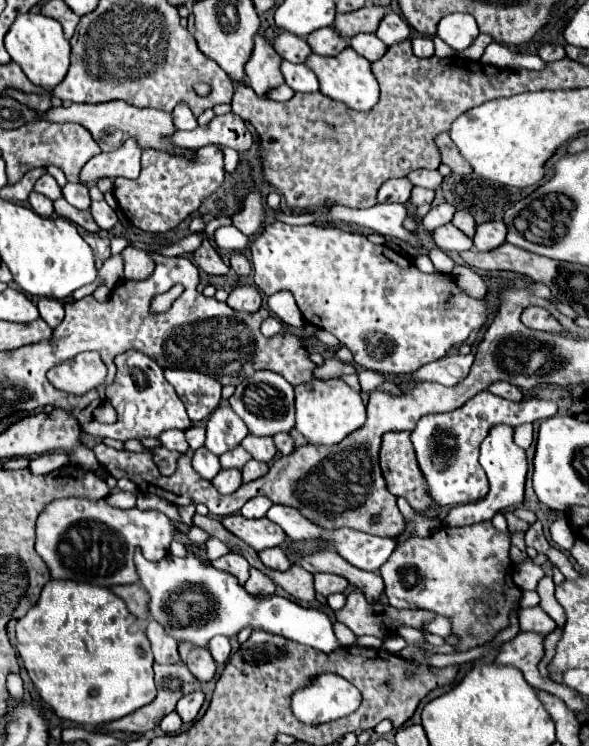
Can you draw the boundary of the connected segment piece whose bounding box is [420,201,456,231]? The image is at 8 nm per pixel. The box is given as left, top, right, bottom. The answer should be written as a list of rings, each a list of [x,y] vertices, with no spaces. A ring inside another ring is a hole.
[[[434,203],[432,205],[432,209],[422,217],[422,227],[426,229],[426,231],[434,231],[438,225],[442,225],[442,223],[450,223],[452,221],[452,215],[454,215],[454,207],[450,205],[450,203]]]

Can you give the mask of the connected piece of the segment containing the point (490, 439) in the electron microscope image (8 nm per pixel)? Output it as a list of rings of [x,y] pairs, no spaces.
[[[494,425],[488,433],[488,437],[480,445],[480,465],[488,475],[490,481],[490,491],[488,495],[476,503],[476,505],[456,505],[448,511],[444,525],[448,527],[464,527],[464,525],[474,525],[480,521],[490,521],[496,511],[502,511],[506,507],[518,505],[524,499],[524,481],[526,481],[526,453],[514,443],[514,429],[510,425]]]

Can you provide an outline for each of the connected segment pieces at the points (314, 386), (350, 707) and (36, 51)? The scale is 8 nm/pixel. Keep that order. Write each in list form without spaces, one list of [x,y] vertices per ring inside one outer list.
[[[314,379],[294,387],[296,391],[296,429],[312,445],[334,445],[340,443],[346,435],[356,431],[366,421],[366,407],[360,399],[360,393],[350,389],[340,379]]]
[[[320,673],[320,677],[312,677],[312,681],[308,681],[304,689],[296,689],[290,699],[294,717],[300,723],[312,725],[312,727],[354,713],[360,707],[360,703],[362,703],[362,693],[352,683],[348,683],[344,677],[336,673]]]
[[[42,13],[20,15],[6,33],[4,47],[12,61],[22,67],[22,71],[34,85],[52,89],[66,77],[70,65],[70,43],[62,35],[62,25],[50,17],[44,17]]]

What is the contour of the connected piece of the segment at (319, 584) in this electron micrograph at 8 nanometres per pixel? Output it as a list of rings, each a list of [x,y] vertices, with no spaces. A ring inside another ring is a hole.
[[[316,573],[314,575],[314,589],[316,589],[316,593],[320,593],[324,597],[328,597],[332,593],[344,593],[348,587],[350,587],[350,581],[340,575],[334,575],[334,573]]]

